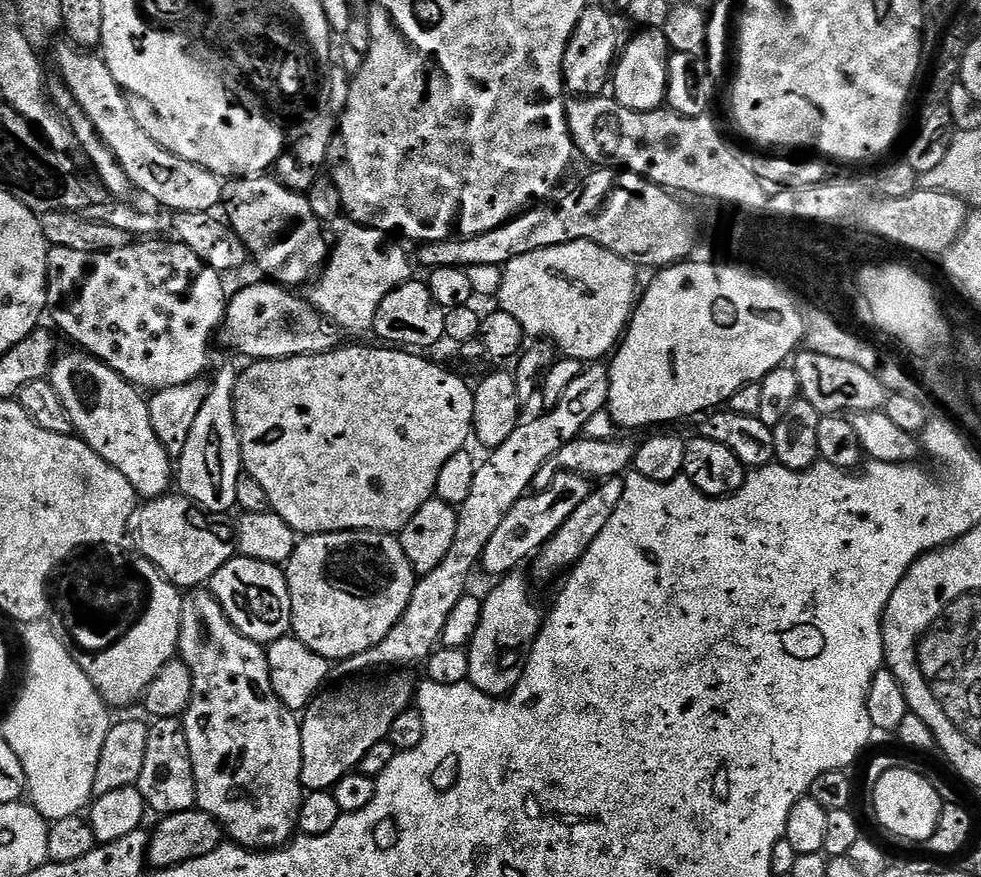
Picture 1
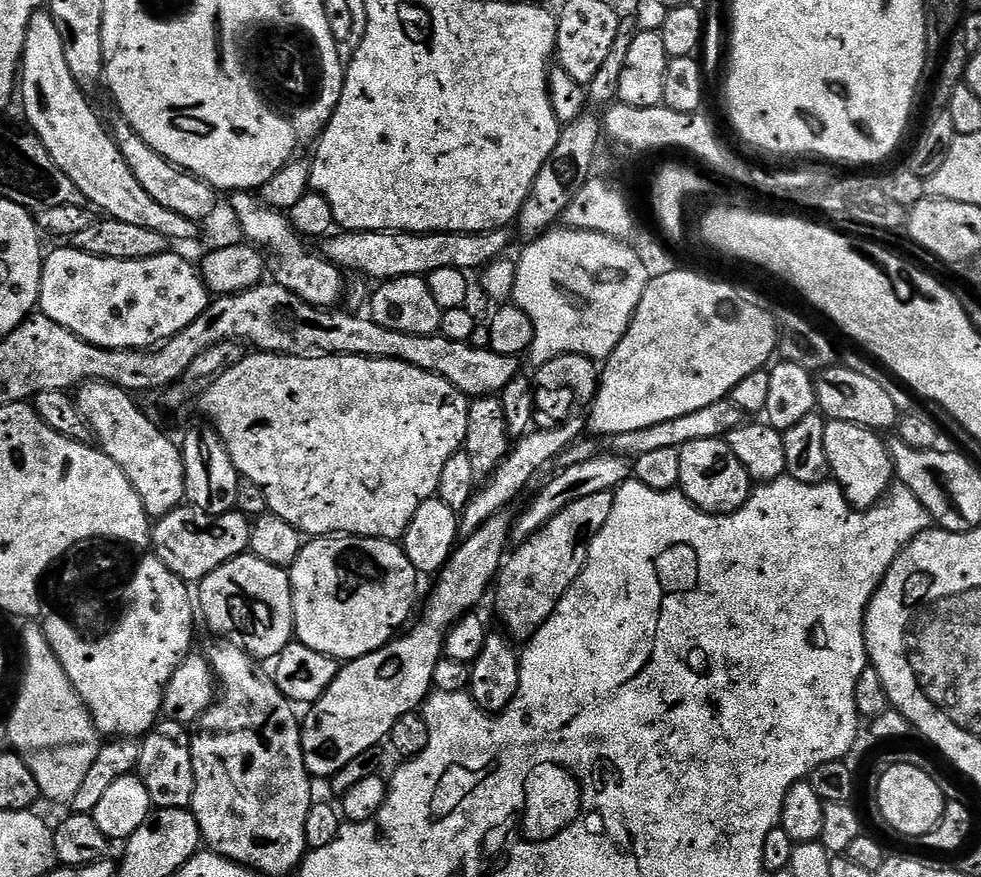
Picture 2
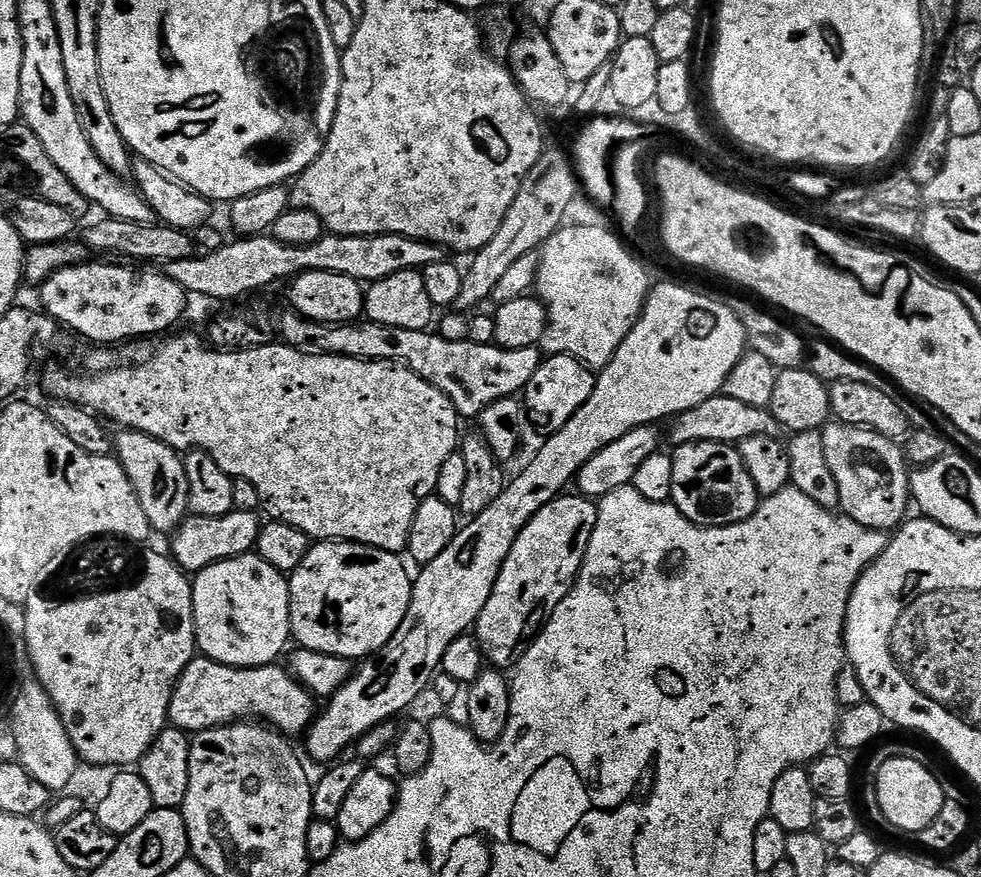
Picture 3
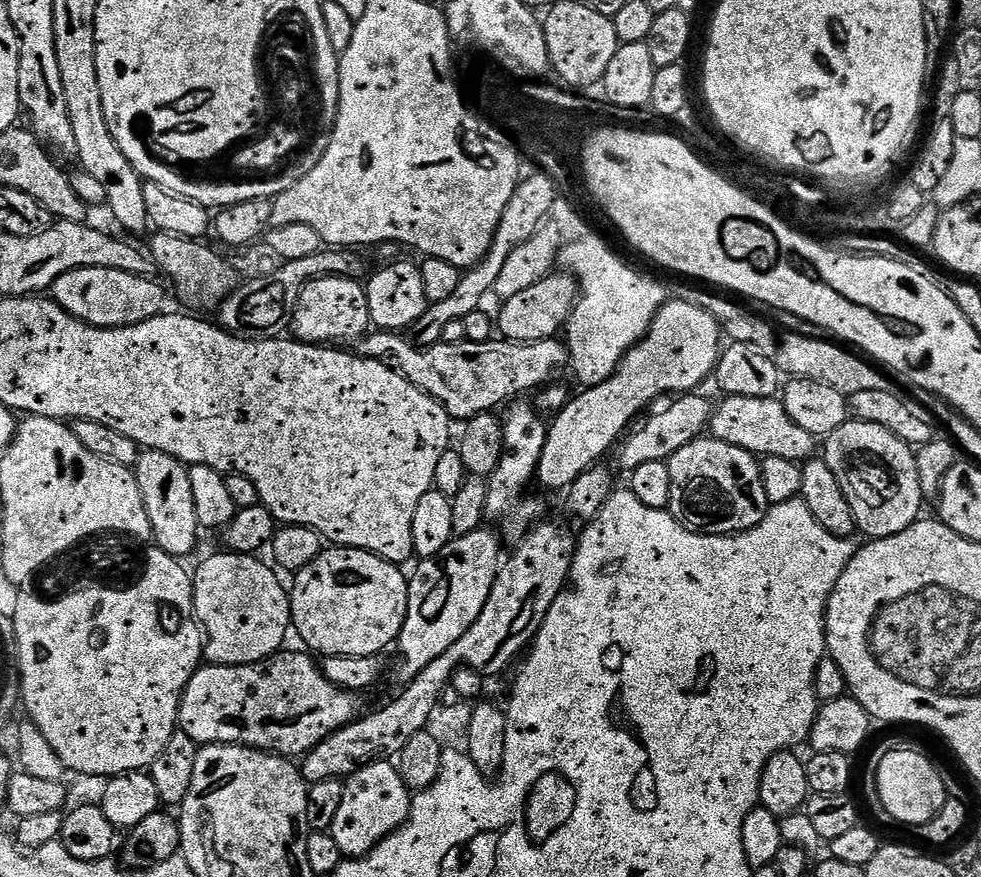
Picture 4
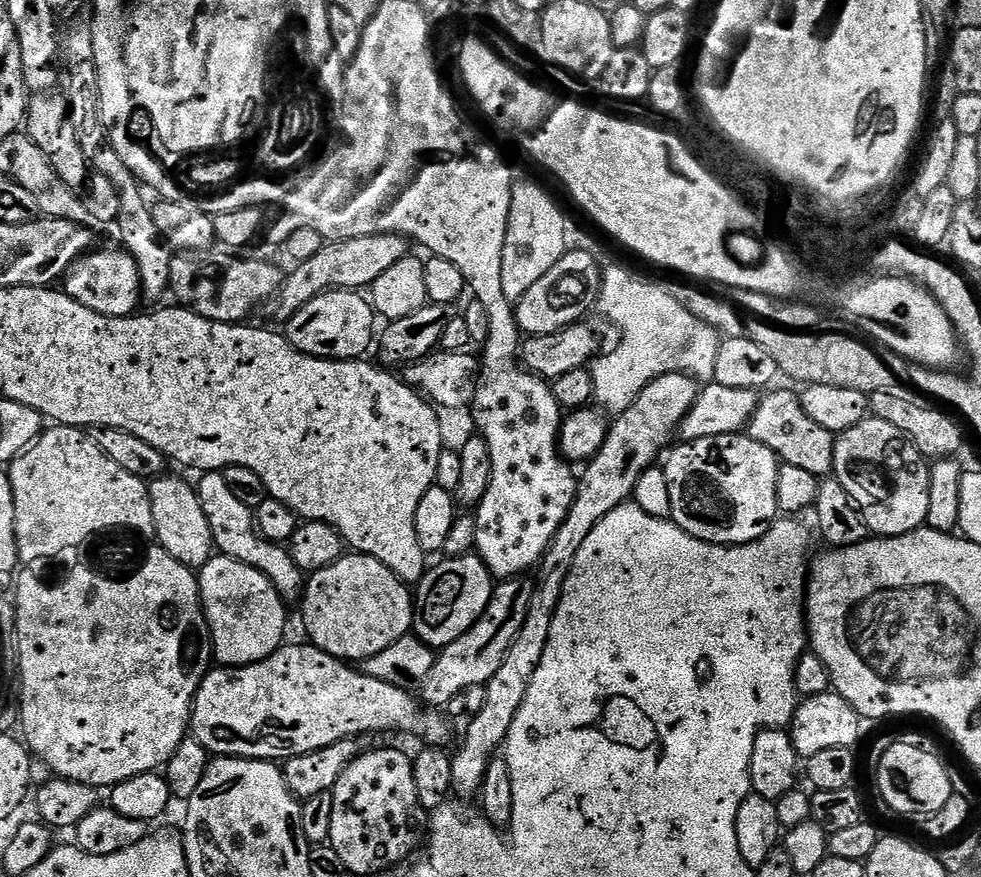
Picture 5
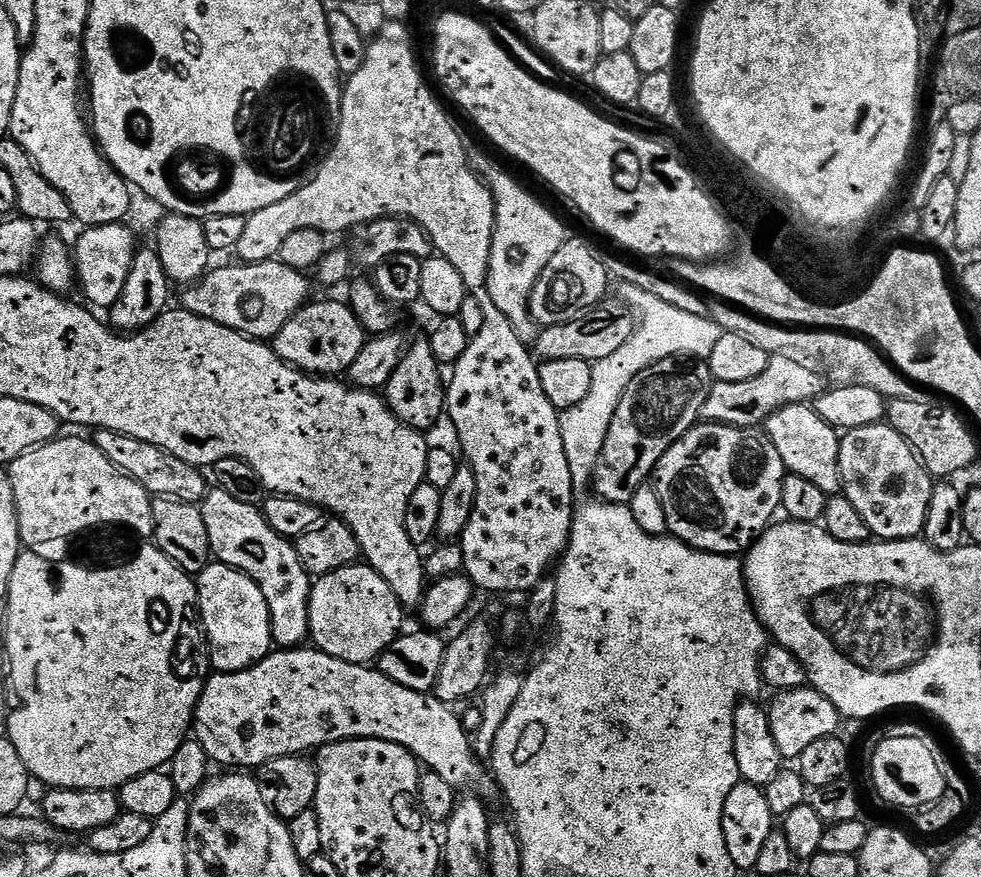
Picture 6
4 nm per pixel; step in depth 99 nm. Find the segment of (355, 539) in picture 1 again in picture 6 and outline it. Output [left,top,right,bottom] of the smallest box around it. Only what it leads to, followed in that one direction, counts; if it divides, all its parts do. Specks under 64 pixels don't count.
[308,562,406,664]

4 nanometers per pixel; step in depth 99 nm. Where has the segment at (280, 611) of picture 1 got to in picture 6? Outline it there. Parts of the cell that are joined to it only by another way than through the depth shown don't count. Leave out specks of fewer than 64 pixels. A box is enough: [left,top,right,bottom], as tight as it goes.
[195,562,273,672]

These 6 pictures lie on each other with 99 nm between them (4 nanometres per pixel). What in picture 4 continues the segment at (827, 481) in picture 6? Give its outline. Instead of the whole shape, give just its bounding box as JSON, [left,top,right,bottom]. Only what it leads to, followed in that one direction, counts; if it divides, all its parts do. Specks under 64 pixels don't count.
[707,396,818,462]

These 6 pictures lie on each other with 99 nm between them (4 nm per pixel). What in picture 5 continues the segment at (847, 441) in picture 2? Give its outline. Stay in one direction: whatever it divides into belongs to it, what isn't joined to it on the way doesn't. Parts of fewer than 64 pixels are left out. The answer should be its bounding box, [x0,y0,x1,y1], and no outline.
[833,416,929,537]

